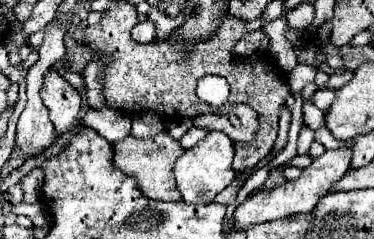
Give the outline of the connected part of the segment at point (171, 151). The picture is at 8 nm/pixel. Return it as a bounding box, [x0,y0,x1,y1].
[113,132,185,200]

